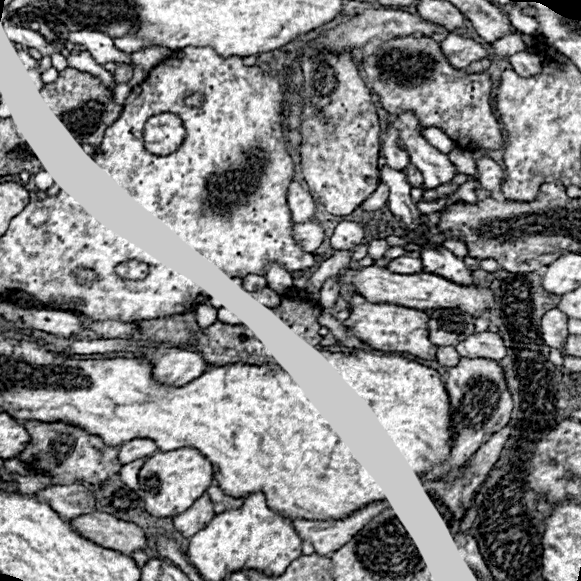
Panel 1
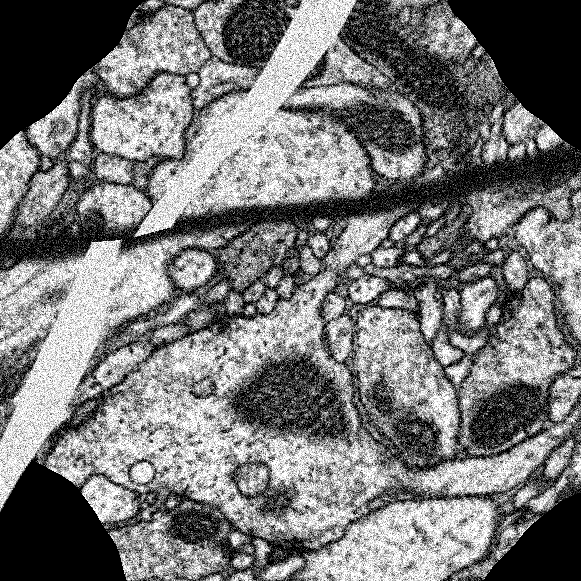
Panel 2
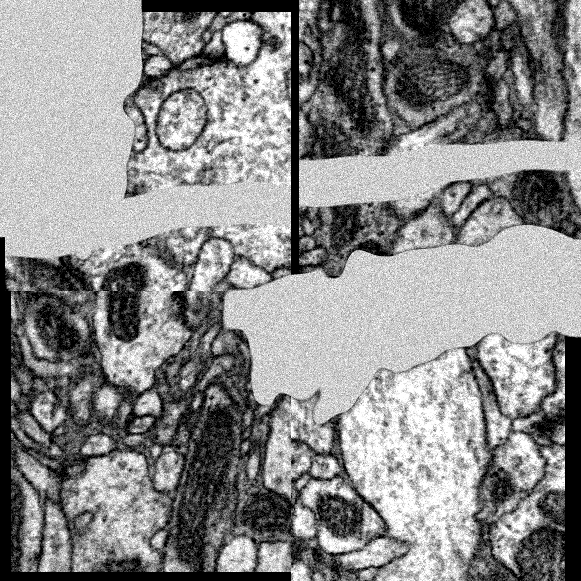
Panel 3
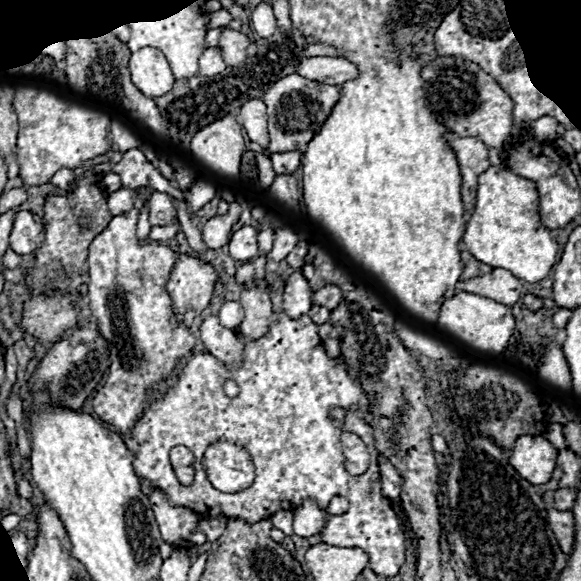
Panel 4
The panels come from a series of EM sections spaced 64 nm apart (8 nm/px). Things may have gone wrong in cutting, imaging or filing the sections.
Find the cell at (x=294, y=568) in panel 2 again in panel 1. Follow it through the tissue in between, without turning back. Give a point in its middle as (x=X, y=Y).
(x=128, y=44)

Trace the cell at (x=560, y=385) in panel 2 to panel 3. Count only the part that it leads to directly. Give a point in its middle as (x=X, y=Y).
(x=45, y=408)

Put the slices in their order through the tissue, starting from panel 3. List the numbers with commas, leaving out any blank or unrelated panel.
3, 4, 1, 2

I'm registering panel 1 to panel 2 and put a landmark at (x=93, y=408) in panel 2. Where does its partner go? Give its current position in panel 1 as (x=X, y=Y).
(x=22, y=300)

